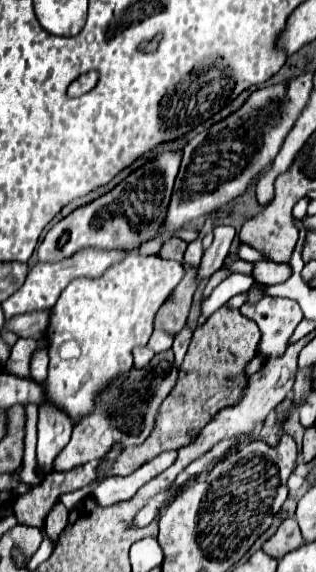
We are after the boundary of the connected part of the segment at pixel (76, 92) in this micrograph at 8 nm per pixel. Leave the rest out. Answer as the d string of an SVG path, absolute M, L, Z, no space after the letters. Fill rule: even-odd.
M89 71L89 73L83 73L79 79L75 79L71 85L69 85L69 91L67 95L69 97L81 97L83 93L89 93L95 85L97 85L97 71Z

